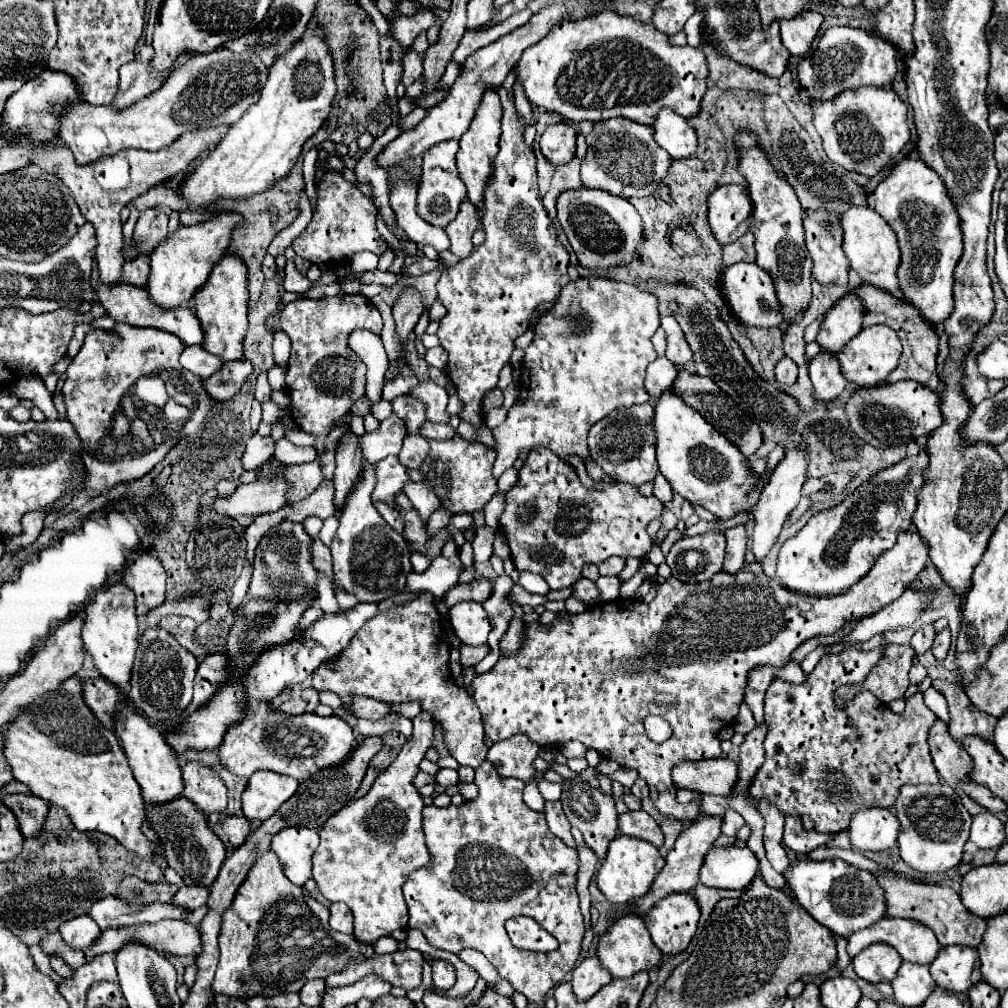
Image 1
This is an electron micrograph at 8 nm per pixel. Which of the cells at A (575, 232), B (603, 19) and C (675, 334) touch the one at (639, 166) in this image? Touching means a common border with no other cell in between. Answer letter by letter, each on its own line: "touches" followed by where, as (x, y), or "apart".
A: touches (606, 192)
B: touches (626, 118)
C: apart

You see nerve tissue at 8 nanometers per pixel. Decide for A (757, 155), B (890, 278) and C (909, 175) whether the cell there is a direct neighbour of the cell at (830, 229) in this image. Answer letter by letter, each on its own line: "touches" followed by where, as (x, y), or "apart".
A: touches (806, 246)
B: touches (842, 241)
C: apart

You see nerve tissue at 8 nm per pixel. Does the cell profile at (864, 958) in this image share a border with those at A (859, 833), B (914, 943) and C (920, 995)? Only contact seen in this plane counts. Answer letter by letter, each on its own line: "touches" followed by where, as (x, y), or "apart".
A: apart
B: touches (886, 944)
C: touches (896, 971)

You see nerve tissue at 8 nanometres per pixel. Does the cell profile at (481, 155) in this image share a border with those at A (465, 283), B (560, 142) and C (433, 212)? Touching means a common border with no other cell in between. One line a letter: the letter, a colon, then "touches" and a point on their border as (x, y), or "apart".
A: touches (498, 144)
B: apart
C: touches (457, 169)

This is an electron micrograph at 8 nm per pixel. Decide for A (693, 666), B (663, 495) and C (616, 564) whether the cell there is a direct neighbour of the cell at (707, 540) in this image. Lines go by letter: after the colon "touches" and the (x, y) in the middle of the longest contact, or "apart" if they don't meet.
A: touches (708, 579)
B: apart
C: apart

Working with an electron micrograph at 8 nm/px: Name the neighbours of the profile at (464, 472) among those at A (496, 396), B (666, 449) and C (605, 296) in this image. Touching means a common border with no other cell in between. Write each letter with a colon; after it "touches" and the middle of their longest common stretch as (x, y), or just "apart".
A: apart
B: apart
C: touches (494, 463)

